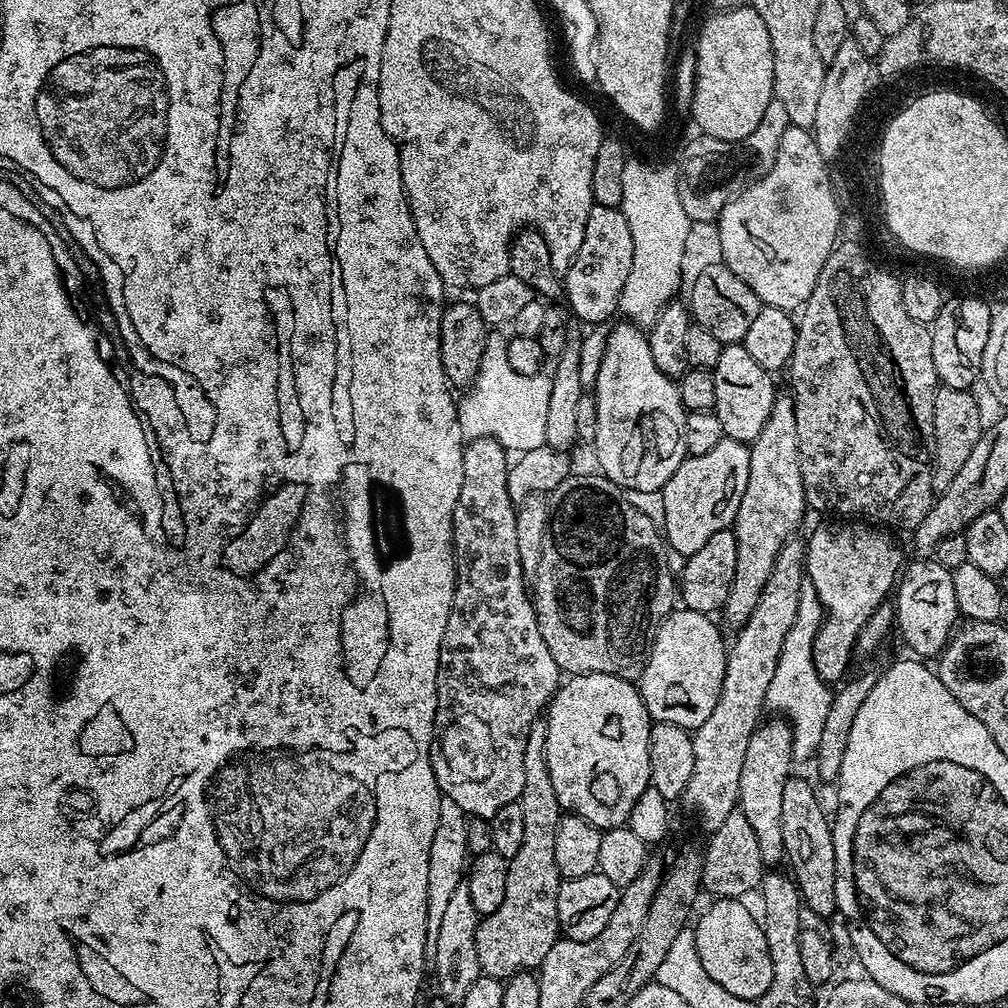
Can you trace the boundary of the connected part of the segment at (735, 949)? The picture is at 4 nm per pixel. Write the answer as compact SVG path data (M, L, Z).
M743 899L711 901L712 905L699 916L694 924L696 933L696 949L706 974L722 990L730 990L734 998L757 1001L770 990L772 967L770 966L770 950L766 950L766 934L764 925L750 909L744 905Z

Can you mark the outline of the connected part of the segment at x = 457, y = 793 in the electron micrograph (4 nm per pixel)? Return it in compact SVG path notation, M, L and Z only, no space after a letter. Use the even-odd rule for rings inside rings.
M483 436L465 443L464 457L462 458L462 490L458 494L458 502L454 506L454 514L452 515L452 547L456 554L456 585L454 586L450 618L446 622L446 634L442 638L442 646L440 647L440 665L436 679L436 693L438 694L436 731L432 741L432 769L442 796L458 803L469 817L487 821L491 820L494 814L498 814L498 810L502 810L502 806L510 806L519 801L522 786L526 786L526 738L530 738L533 722L541 719L542 713L552 701L552 695L562 683L562 673L558 662L554 662L554 657L546 647L546 642L542 642L542 630L538 630L534 596L530 591L529 581L522 570L522 558L518 554L517 505L512 503L508 489L509 467L509 453L494 437Z

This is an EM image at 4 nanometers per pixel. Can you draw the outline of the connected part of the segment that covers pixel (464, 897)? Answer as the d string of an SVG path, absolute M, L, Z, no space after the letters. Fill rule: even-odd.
M463 882L450 897L450 903L439 926L438 954L430 966L431 971L436 971L439 999L445 1000L449 1006L459 1006L462 998L466 998L466 993L470 991L470 986L474 986L474 982L482 974L476 945L481 919L478 910L474 910L474 901L470 898L470 886Z

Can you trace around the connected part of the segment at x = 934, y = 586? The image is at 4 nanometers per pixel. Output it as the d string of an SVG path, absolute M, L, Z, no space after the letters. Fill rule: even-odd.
M916 558L903 569L894 592L896 610L895 631L908 643L909 653L920 658L939 657L952 638L961 619L958 602L954 598L952 573L934 558ZM909 567L909 568L908 568ZM896 596L896 600L895 600ZM917 652L917 653L916 653Z

